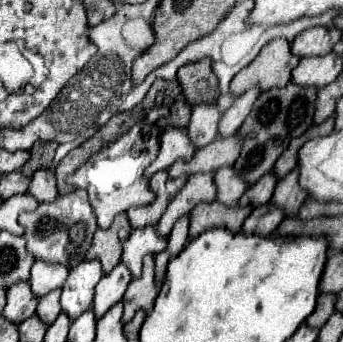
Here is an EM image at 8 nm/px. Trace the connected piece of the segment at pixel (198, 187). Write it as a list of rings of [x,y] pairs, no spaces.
[[[214,172],[206,174],[192,174],[184,188],[174,196],[174,200],[168,204],[164,216],[158,222],[158,232],[162,236],[168,236],[174,222],[190,212],[198,202],[210,202],[216,198],[216,186],[214,186]]]

